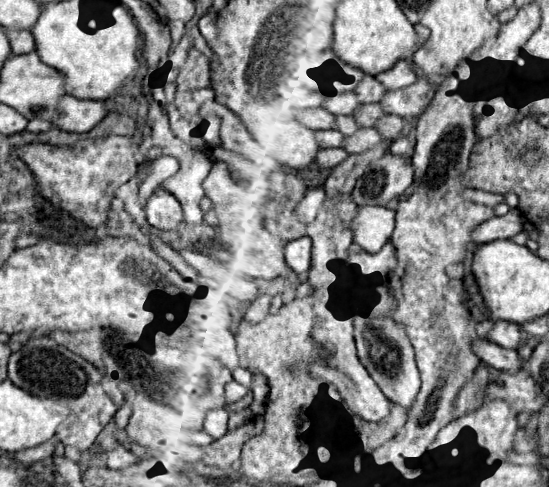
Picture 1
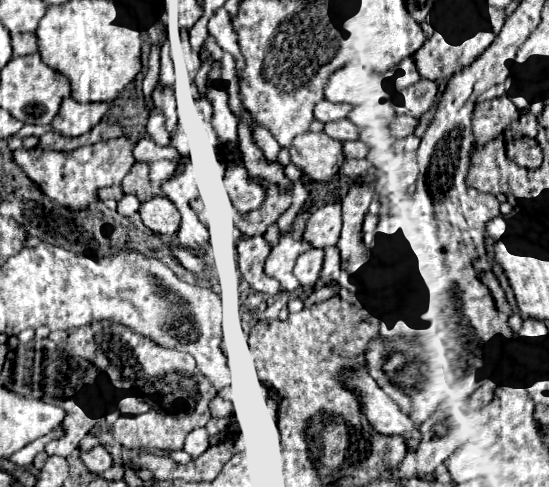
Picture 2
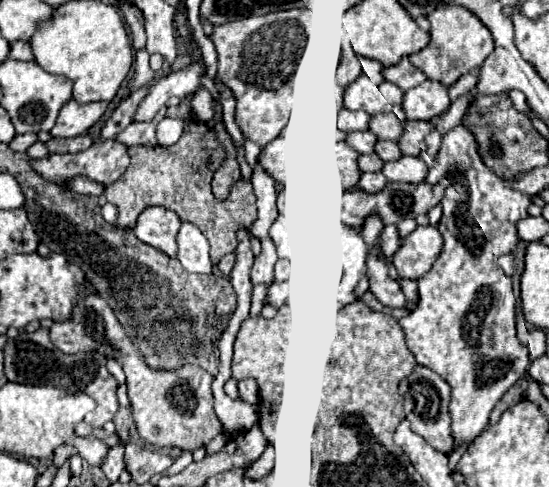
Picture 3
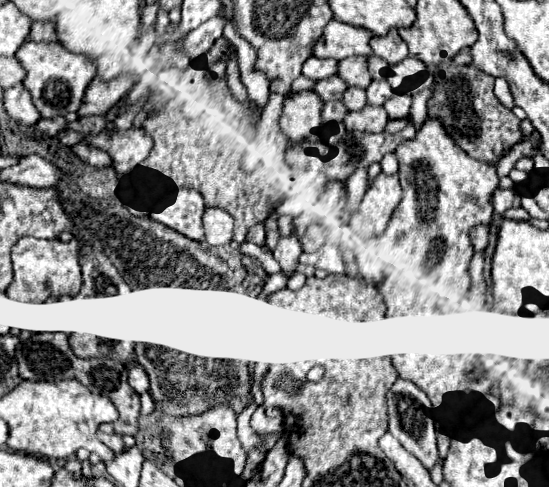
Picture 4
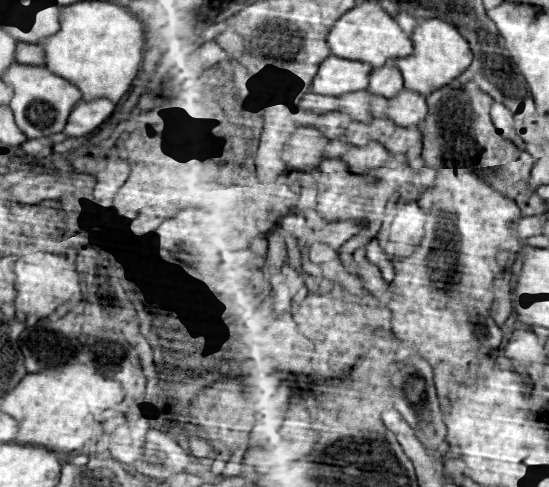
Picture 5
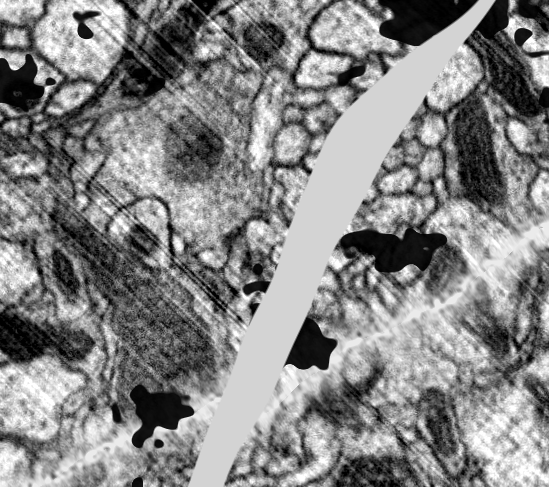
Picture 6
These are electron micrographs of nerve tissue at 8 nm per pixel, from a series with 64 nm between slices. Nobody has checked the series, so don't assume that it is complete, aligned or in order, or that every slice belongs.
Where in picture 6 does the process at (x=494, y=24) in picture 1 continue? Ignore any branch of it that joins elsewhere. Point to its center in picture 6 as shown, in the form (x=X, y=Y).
(x=458, y=69)

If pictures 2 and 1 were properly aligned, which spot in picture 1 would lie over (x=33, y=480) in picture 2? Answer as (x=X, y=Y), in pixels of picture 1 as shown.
(x=50, y=476)

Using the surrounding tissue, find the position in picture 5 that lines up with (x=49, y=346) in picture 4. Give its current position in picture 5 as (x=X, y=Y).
(x=54, y=336)

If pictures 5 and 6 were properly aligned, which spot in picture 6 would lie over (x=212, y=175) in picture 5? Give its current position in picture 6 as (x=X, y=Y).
(x=204, y=174)

